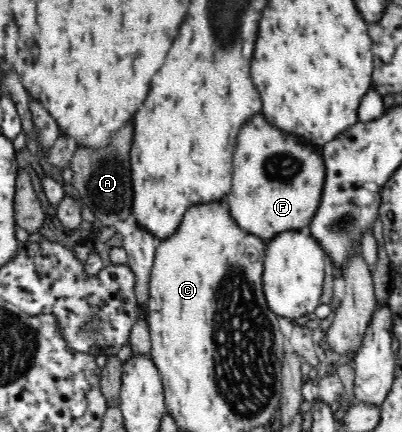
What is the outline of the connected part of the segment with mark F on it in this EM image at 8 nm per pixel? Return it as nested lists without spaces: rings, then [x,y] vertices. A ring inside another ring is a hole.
[[[256,117],[256,121],[246,121],[248,129],[240,133],[240,141],[236,143],[234,163],[232,163],[232,193],[224,197],[230,207],[230,216],[234,217],[237,227],[242,227],[247,235],[258,237],[267,243],[284,232],[300,231],[308,228],[312,217],[320,205],[325,181],[325,164],[321,158],[320,148],[304,145],[292,137],[284,137],[280,129],[272,129],[264,117]]]

